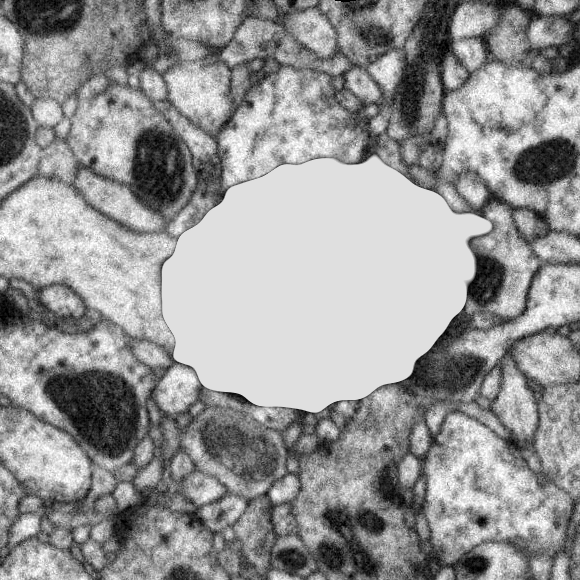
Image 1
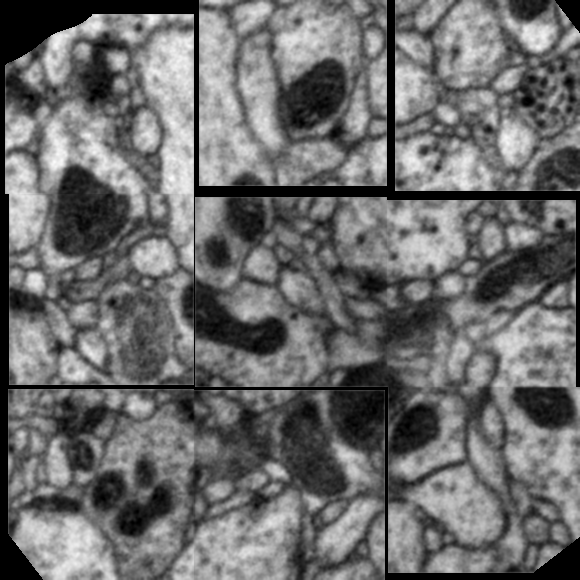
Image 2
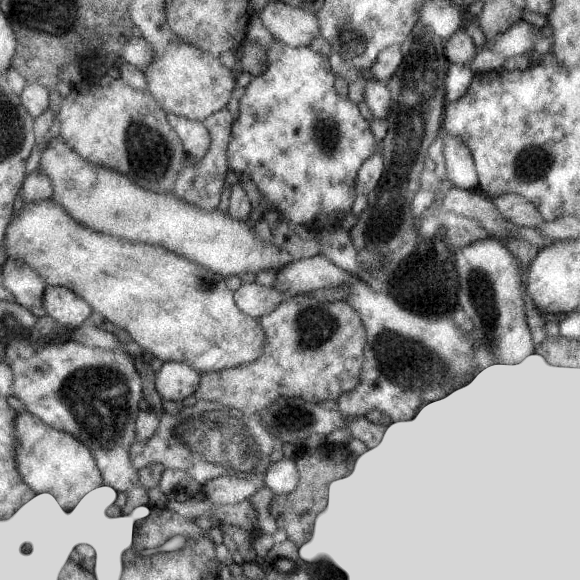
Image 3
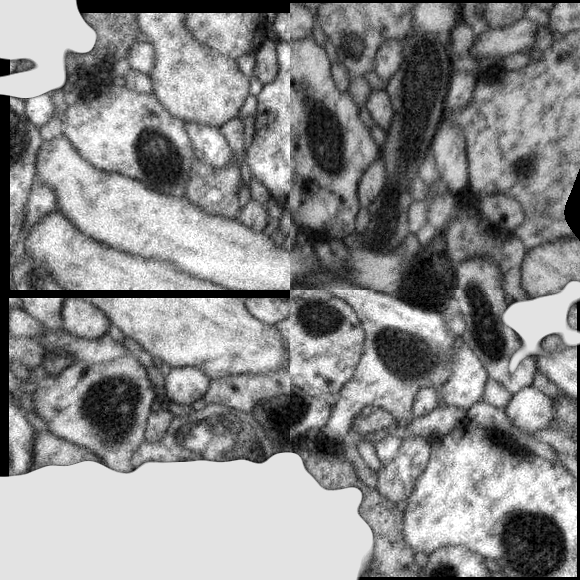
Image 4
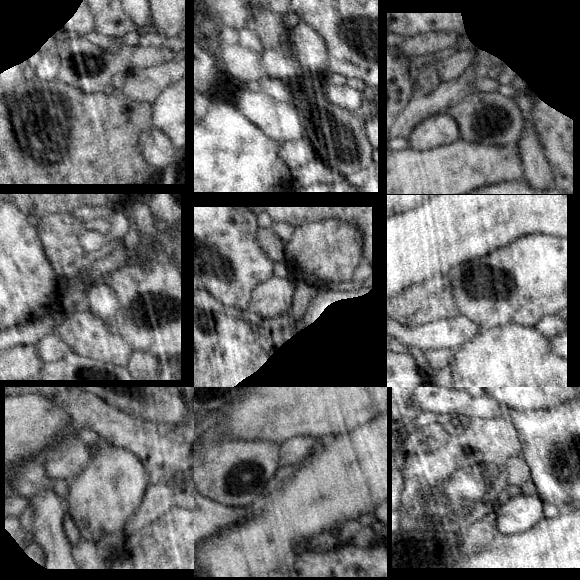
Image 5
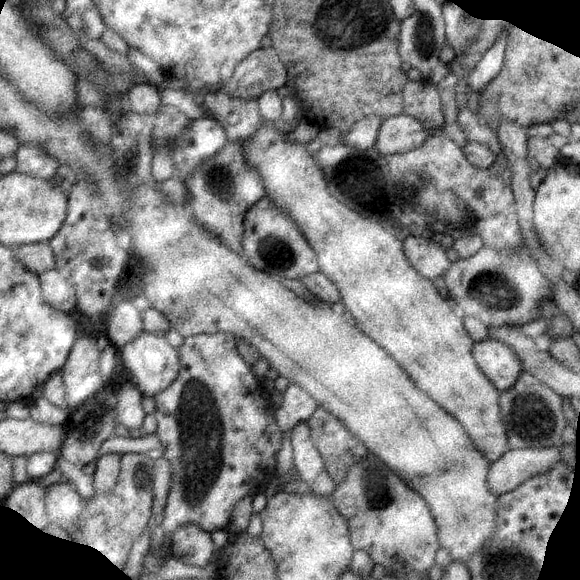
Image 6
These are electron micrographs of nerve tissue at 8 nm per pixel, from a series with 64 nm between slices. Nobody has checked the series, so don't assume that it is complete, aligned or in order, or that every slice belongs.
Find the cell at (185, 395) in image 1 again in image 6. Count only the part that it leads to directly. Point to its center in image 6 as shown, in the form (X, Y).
(429, 258)

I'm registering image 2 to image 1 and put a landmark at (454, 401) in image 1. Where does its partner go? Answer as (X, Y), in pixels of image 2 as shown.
(300, 491)

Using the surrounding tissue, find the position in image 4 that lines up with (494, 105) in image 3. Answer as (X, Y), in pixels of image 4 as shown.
(497, 104)

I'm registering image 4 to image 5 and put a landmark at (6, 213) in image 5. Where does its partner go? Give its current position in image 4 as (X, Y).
(413, 528)

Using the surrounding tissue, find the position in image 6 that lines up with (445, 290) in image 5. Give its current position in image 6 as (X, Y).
(351, 451)

